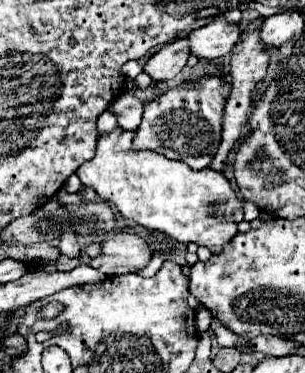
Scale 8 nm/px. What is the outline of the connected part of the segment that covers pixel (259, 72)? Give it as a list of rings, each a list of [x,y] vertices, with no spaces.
[[[254,20],[250,22],[244,30],[242,30],[242,36],[240,36],[240,42],[234,46],[232,50],[232,56],[230,56],[230,78],[232,78],[232,88],[230,88],[230,96],[226,100],[226,106],[224,106],[224,118],[222,118],[222,140],[220,140],[220,146],[218,146],[218,152],[216,156],[212,158],[212,164],[210,168],[216,170],[216,172],[222,172],[224,166],[226,166],[226,160],[228,160],[228,154],[232,150],[232,146],[236,144],[236,140],[240,138],[240,132],[242,132],[242,126],[246,124],[248,116],[250,116],[250,110],[252,110],[252,90],[254,86],[266,76],[266,68],[268,68],[268,48],[260,42],[258,38],[258,30],[260,30],[260,20]]]

